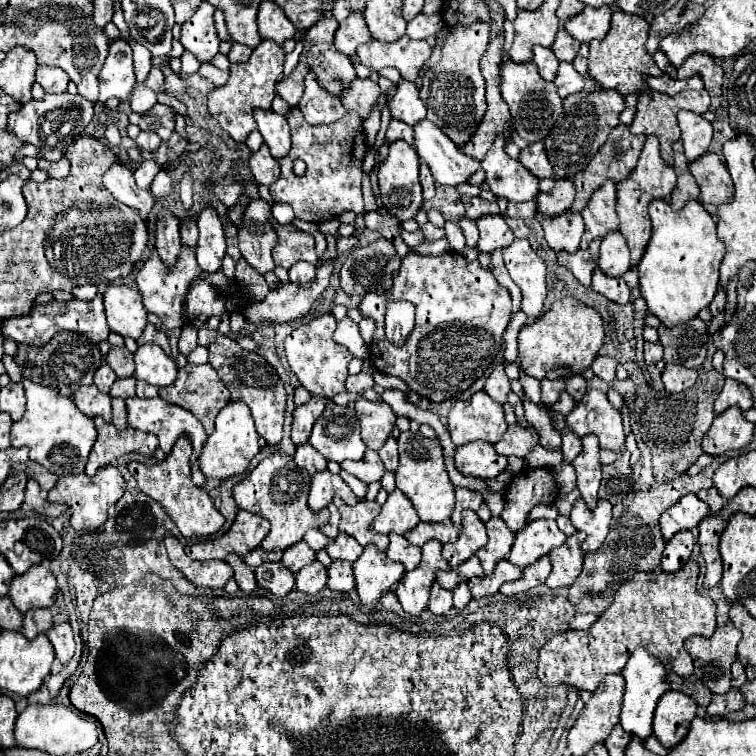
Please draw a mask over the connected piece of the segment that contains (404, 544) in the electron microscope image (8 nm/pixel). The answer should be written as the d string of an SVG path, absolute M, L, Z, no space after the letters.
M390 532L388 538L390 538L390 546L386 550L388 558L394 562L402 562L408 570L414 570L420 562L420 548L410 544L404 536L394 534L394 532Z

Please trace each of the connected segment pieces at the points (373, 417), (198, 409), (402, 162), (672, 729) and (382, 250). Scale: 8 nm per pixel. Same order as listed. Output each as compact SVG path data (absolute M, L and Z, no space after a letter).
M366 398L356 400L356 412L358 418L362 422L362 440L370 450L380 450L386 442L386 438L390 436L392 428L396 426L396 414L392 412L392 408L378 400L378 402L370 402Z
M186 364L186 368L178 370L178 380L174 382L174 386L160 388L160 398L164 398L166 402L172 402L176 406L182 406L182 408L190 410L202 422L206 434L212 434L212 430L214 430L214 418L230 402L230 392L222 384L222 380L218 378L216 370L210 364L202 364L202 366Z
M394 142L390 146L386 160L378 168L378 186L380 186L382 206L388 210L390 216L398 218L400 222L414 218L418 208L422 206L422 188L420 188L420 180L418 180L418 166L420 166L420 160L418 160L416 150L406 142Z
M670 690L670 694L658 702L658 710L654 712L654 736L666 750L672 750L690 730L694 716L696 702L682 692Z
M378 238L368 246L352 250L342 268L340 284L346 294L386 294L392 290L392 276L400 268L400 256L392 242Z

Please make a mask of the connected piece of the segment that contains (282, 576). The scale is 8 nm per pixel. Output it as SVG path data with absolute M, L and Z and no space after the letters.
M266 562L262 564L256 572L256 580L258 586L266 588L270 594L282 598L286 596L290 590L294 590L294 574L290 574L290 570L286 570L286 566L282 566L282 562Z

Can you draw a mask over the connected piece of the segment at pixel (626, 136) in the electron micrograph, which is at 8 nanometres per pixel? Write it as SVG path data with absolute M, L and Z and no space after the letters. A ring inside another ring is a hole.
M618 124L618 126L610 132L610 138L606 138L606 142L602 144L602 150L598 150L598 154L592 158L590 166L586 166L586 170L582 170L582 174L576 174L576 176L574 176L576 198L574 198L574 204L572 204L572 212L584 210L586 204L588 204L588 200L590 200L590 194L592 194L598 186L602 186L606 180L612 180L612 182L626 180L628 174L636 168L638 156L640 156L642 146L644 146L644 140L646 140L646 136L634 136L634 134L630 134L628 126Z

